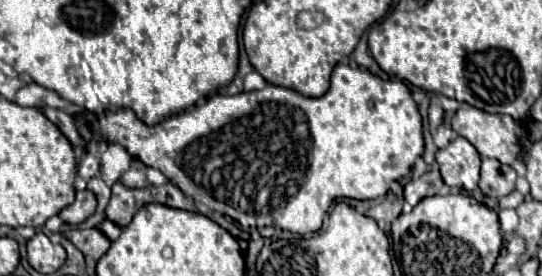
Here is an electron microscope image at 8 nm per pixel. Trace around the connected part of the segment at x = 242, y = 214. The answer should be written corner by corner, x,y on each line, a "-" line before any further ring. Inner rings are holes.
339,63
333,69
331,75
331,87
323,97
307,97
301,95
293,89
287,87
279,87
279,85
267,85
261,91
249,91
249,93
239,93
239,95
215,95
213,99
209,99
205,105
195,107
191,111
179,113
179,115
171,115
169,119
149,127
143,121
139,121
135,117
135,113
131,109
119,109
119,111
105,111
103,115
95,115
95,113
85,113
83,115
85,121
93,123
97,129
97,137
105,139
105,141
115,141
121,143
135,159
143,161
147,167
159,169
173,185
177,185
185,195
189,195
191,199
211,207
213,211
221,213
221,215
229,215
231,219
239,221
241,225
255,225
255,227
265,227
265,225
275,225
293,233
299,233
301,236
309,236
319,231
323,225
324,217
329,209
329,203
337,197
351,197
351,199
377,199
383,197
389,191
391,181
397,181
405,175
409,175
413,161
417,157
423,155
423,123
421,123
421,115
419,115
419,107
411,97
409,87
403,81
383,81
381,77
373,75
367,69
353,69
349,65

